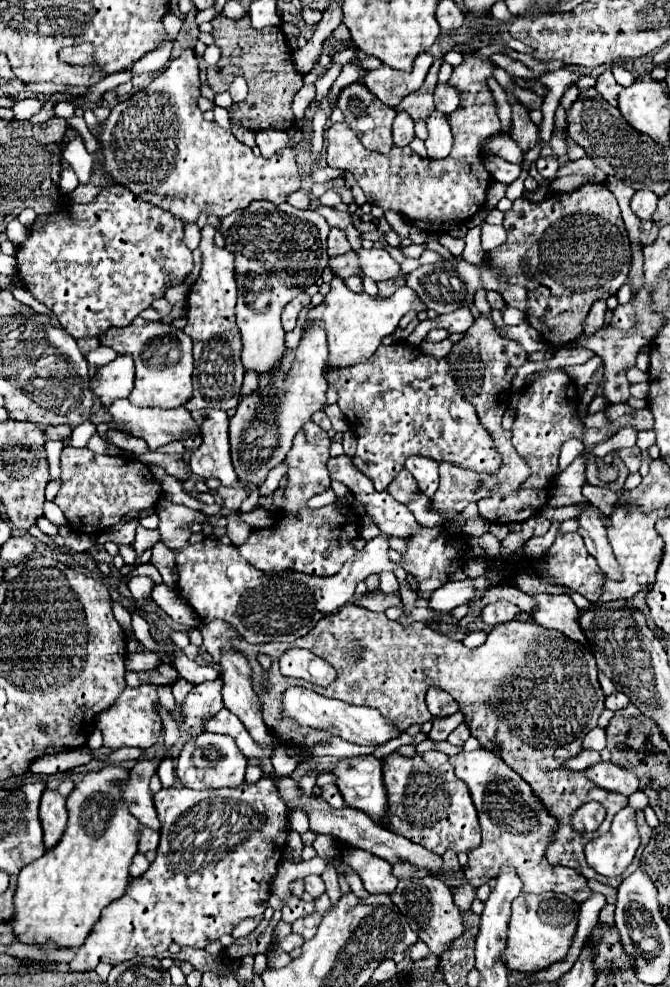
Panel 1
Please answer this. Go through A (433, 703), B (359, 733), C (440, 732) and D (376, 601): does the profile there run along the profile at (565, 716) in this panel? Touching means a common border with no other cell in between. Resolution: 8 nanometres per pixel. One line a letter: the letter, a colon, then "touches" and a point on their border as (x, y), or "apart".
A: touches (444, 691)
B: touches (358, 705)
C: touches (463, 714)
D: touches (367, 608)

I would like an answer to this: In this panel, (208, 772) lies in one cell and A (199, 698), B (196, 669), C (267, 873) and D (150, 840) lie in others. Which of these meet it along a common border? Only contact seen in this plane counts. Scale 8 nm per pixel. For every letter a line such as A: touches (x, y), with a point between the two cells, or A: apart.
A: touches (197, 737)
B: apart
C: touches (209, 789)
D: apart

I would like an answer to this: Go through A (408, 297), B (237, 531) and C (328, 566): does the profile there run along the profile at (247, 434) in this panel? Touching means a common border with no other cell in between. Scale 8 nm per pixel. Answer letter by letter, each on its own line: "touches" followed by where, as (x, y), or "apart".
A: touches (326, 339)
B: touches (231, 511)
C: touches (293, 438)

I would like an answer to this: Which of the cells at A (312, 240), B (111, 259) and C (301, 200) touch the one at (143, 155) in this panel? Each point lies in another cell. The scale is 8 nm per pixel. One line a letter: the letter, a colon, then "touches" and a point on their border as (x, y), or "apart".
A: touches (249, 204)
B: touches (150, 202)
C: touches (292, 193)

